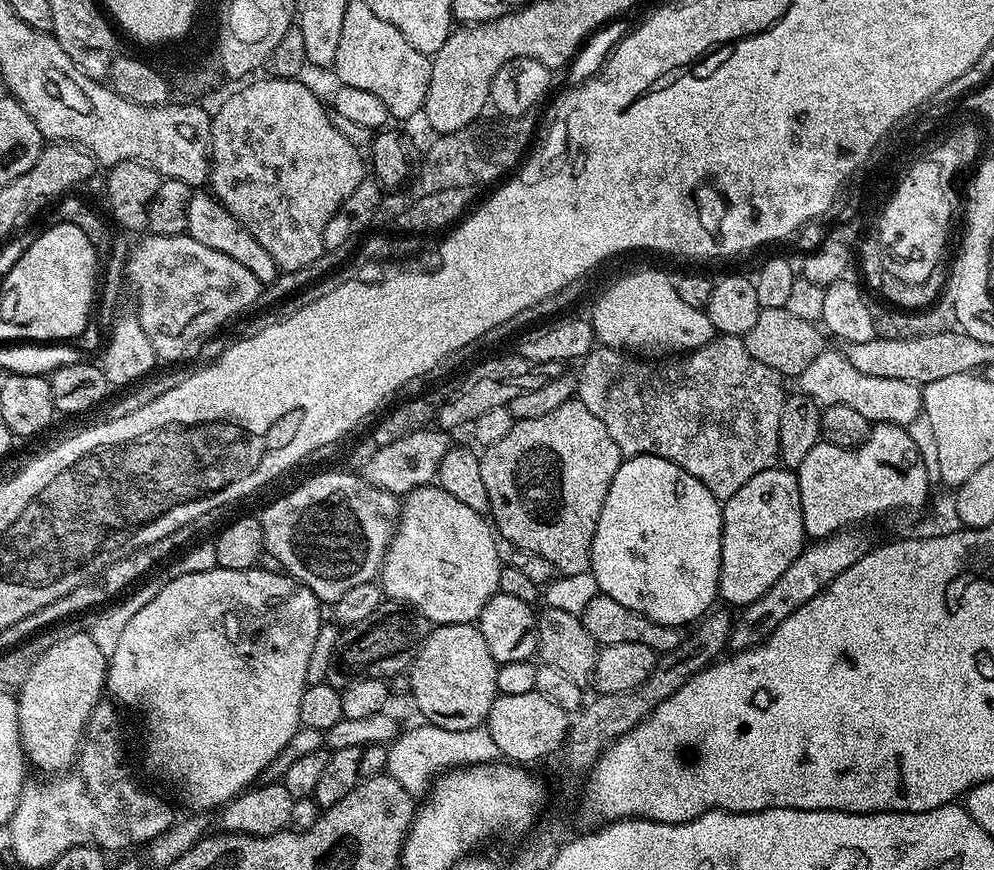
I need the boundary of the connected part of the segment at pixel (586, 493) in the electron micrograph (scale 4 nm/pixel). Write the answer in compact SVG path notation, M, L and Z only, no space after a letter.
M579 398L566 401L558 410L542 414L542 418L515 421L510 434L506 434L502 442L483 449L480 456L488 512L499 539L509 540L514 547L521 548L521 553L541 556L561 576L589 571L598 514L602 514L606 490L610 490L610 482L614 474L618 474L620 463L622 457L618 446L614 446L614 438L610 438L606 426L586 410Z

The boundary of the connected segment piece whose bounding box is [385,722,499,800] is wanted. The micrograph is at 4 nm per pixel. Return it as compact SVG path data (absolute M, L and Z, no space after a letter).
M422 722L401 731L387 749L387 775L394 778L414 800L423 799L428 794L438 775L469 764L493 763L499 757L494 738L485 725L470 730L446 730Z

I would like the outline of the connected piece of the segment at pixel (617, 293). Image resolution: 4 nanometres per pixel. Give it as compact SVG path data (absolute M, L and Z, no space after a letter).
M632 272L612 284L596 300L590 315L592 335L605 348L614 348L637 358L672 358L706 346L714 332L707 311L682 302L673 277L664 272Z

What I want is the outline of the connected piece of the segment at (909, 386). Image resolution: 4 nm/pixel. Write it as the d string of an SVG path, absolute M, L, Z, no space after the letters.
M825 350L802 370L798 378L799 391L809 396L814 403L821 406L851 406L858 410L862 418L877 424L908 425L920 415L923 406L921 385L910 381L900 381L898 378L876 378L873 375L862 374L857 367L852 366L844 357L843 351Z

